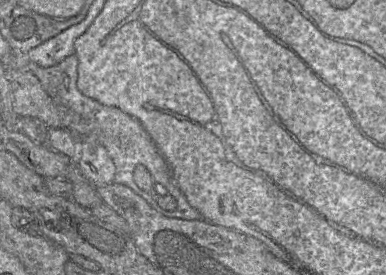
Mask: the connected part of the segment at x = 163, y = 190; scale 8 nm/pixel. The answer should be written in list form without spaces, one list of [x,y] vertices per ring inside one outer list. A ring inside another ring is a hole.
[[[75,54],[51,67],[41,67],[31,61],[27,65],[27,70],[39,80],[45,92],[61,111],[64,129],[70,131],[79,141],[96,142],[106,148],[116,167],[115,183],[132,189],[165,217],[187,221],[202,220],[202,215],[188,203],[169,164],[141,123],[119,108],[103,105],[83,95],[77,88],[77,68],[78,59]],[[137,165],[143,165],[151,174],[150,189],[141,188],[135,182],[134,170]]]

